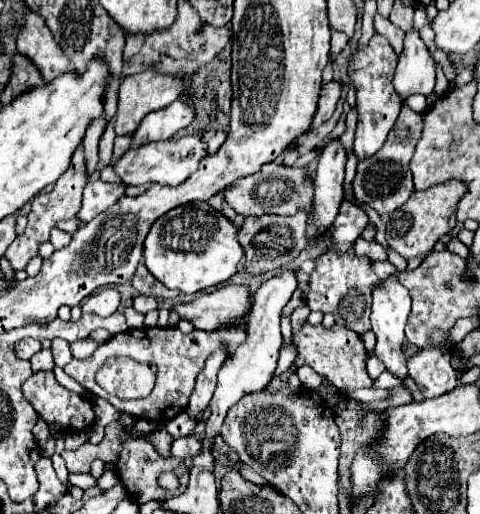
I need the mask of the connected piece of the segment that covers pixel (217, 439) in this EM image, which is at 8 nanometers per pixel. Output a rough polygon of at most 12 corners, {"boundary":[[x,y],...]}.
{"boundary":[[214,435],[210,451],[216,463],[240,471],[238,453]]}

